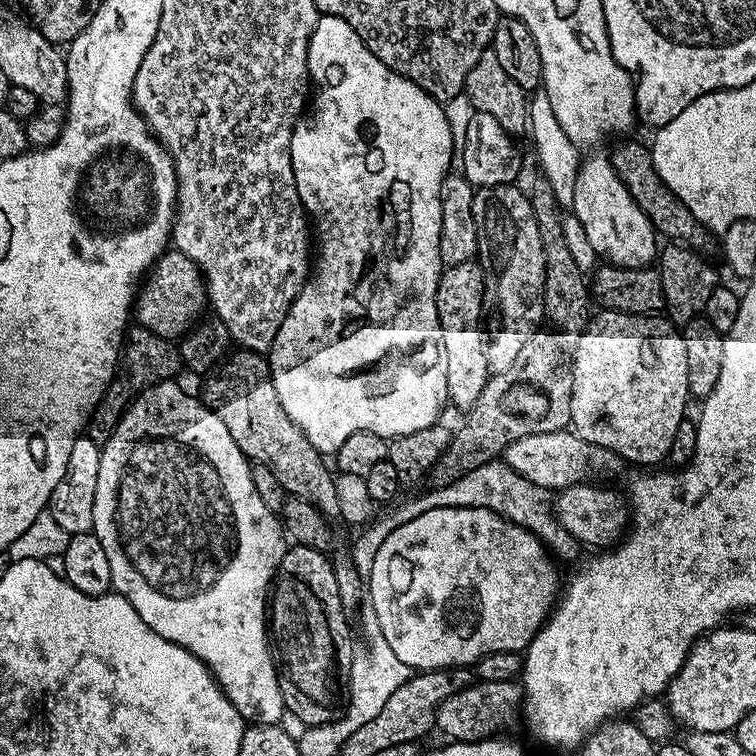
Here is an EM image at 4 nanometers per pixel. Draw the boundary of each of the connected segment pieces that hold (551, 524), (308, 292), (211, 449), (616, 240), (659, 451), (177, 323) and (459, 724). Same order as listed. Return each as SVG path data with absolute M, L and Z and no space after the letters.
M503 460L492 461L486 466L472 470L462 478L442 488L430 488L420 494L420 504L427 510L440 508L482 508L500 514L505 520L510 520L523 528L531 530L544 541L551 555L557 560L575 563L581 559L582 546L570 533L557 525L555 517L540 503L542 490L518 474Z
M321 15L314 26L314 34L308 43L308 74L314 92L310 107L297 120L292 137L292 169L298 198L304 203L304 211L314 218L314 228L320 231L320 257L315 257L314 271L304 282L304 289L297 294L290 306L288 317L282 322L272 343L270 363L276 376L276 389L284 402L290 418L310 438L310 442L322 454L335 454L350 438L350 434L373 432L385 438L414 434L414 430L426 430L441 419L444 404L449 403L446 386L446 342L442 342L442 326L438 322L438 282L446 265L440 257L440 231L442 230L442 186L450 174L454 149L450 122L446 122L444 105L422 86L410 82L402 74L390 70L386 62L377 58L358 38L358 34L337 16Z
M176 382L153 384L133 399L128 411L118 422L114 434L110 434L110 438L100 449L92 532L96 534L102 550L106 552L107 561L110 562L111 587L127 598L134 610L138 610L142 622L146 622L146 626L150 626L150 630L154 630L162 638L197 656L208 667L226 698L241 716L261 724L280 724L283 716L286 716L286 709L280 689L278 665L272 658L270 640L266 635L266 597L276 575L276 567L280 565L286 551L286 533L277 513L271 512L266 502L258 498L258 490L252 477L252 464L242 454L242 450L238 450L234 438L230 438L230 430L226 430L222 418L218 418L218 414L197 397L196 400L190 393L183 392Z
M607 155L592 156L583 161L576 176L574 202L571 211L575 213L586 236L597 253L604 256L609 265L617 268L646 268L657 259L658 233L642 210L630 198L630 190L618 178L611 159Z
M600 310L600 313L593 315L589 319L588 325L583 332L575 337L574 344L576 349L570 352L570 375L572 377L572 422L571 427L575 433L587 443L597 444L600 448L610 450L615 456L620 457L621 461L632 464L644 464L640 466L656 466L661 462L667 461L668 451L674 434L677 433L678 424L686 418L684 412L688 408L690 393L688 391L688 375L686 374L686 342L683 335L674 329L673 321L660 314L649 314L646 316L632 316L629 312L618 312L615 310Z
M166 250L156 259L146 279L139 285L134 320L139 327L175 341L193 331L194 325L205 315L204 308L206 312L206 281L200 265L186 258L186 254Z
M513 680L506 682L475 681L452 694L436 711L436 728L455 743L472 743L497 735L521 711L523 687Z

